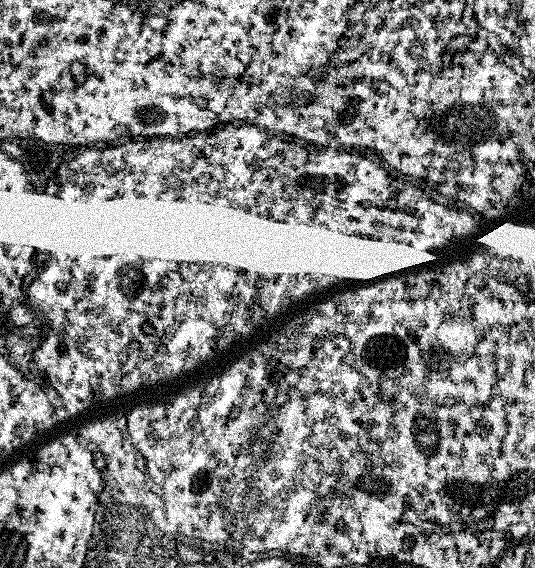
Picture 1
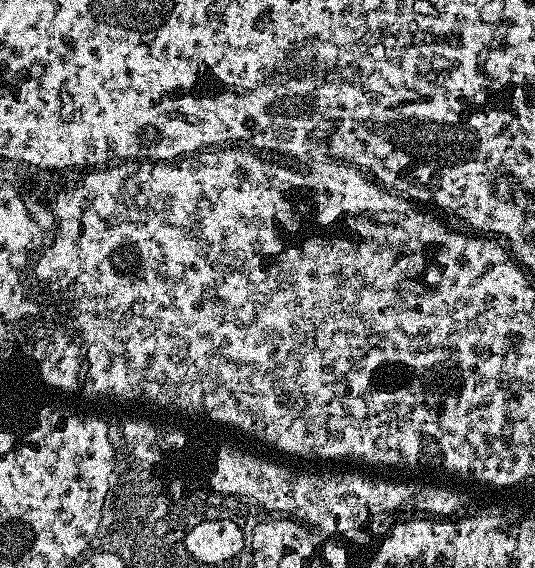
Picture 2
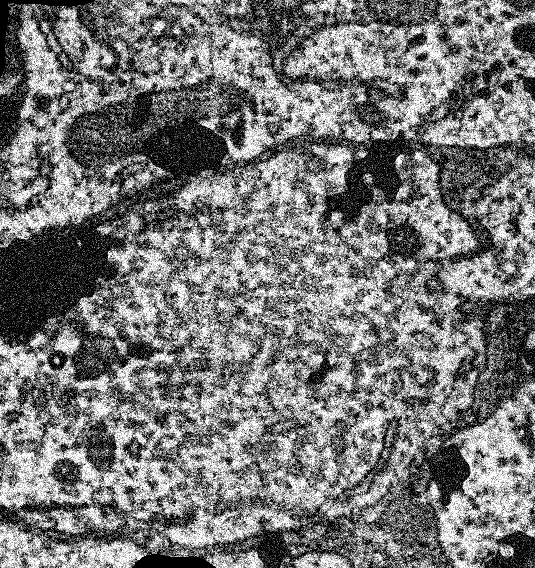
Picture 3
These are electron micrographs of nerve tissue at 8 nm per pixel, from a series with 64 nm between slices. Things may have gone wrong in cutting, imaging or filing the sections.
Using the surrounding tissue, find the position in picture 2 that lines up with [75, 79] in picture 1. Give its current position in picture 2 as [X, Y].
[68, 100]

